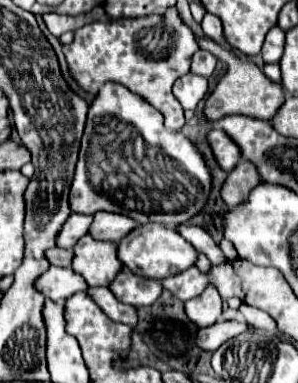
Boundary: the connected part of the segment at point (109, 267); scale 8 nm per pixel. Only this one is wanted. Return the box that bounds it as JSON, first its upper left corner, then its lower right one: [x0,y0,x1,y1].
[71,235,121,287]

